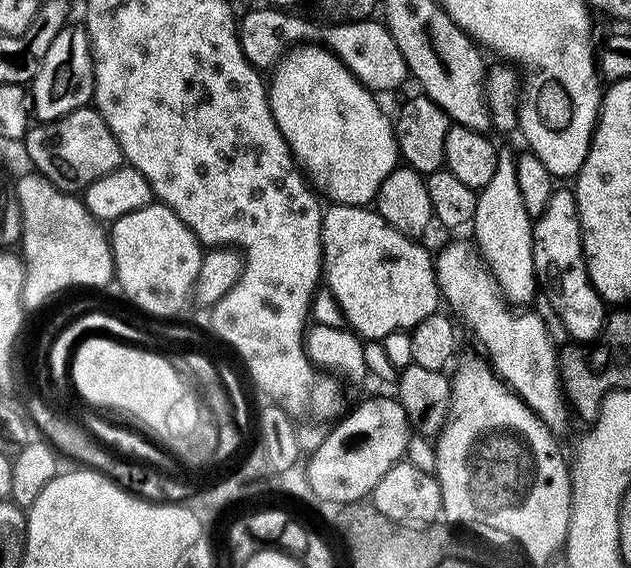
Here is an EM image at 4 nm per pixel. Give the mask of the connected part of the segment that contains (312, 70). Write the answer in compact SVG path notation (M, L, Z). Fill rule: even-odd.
M316 43L286 53L272 76L271 113L313 188L335 204L371 204L383 179L397 168L400 159L393 122L378 107L375 94L331 50Z

